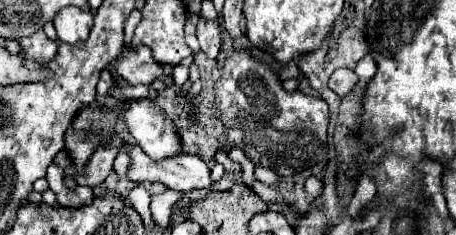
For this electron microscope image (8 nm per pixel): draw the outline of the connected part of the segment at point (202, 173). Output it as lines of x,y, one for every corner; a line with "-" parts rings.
129,146
129,154
133,162
129,168
129,180
133,182
161,182
177,192
209,188
213,184
211,170
199,156
183,154
175,160
153,162
139,146

